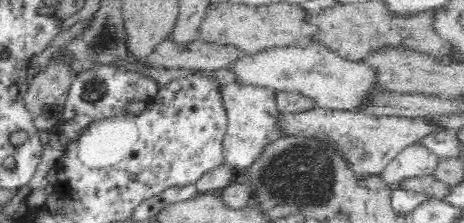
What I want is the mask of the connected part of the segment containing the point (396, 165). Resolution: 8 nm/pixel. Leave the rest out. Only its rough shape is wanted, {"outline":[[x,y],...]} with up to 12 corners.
{"outline":[[410,145],[379,175],[388,190],[437,174],[439,160]]}

